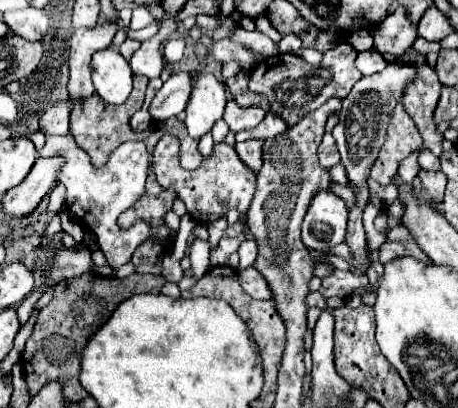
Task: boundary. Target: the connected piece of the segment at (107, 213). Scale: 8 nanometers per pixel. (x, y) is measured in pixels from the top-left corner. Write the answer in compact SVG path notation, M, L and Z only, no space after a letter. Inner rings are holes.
M47 135L43 149L39 151L39 157L51 157L51 155L65 155L67 163L63 165L63 171L59 175L59 181L67 187L67 209L75 219L85 221L85 225L95 233L97 241L99 241L99 249L105 253L109 265L113 269L125 265L135 247L139 247L147 238L157 237L163 247L171 245L176 237L176 232L164 225L164 231L153 231L147 223L137 221L131 225L127 231L119 229L117 225L117 217L127 211L129 207L133 207L141 195L145 193L145 185L147 185L147 173L149 173L149 155L145 149L145 143L141 141L127 141L121 147L117 147L107 165L103 169L93 169L89 155L77 147L75 139L71 135Z

